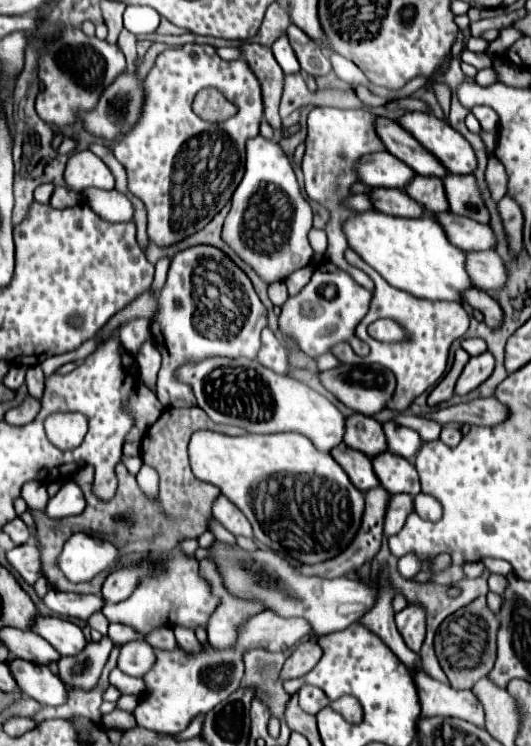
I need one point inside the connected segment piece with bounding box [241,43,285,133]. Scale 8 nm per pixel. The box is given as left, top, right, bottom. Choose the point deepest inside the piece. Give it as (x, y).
(260, 58)

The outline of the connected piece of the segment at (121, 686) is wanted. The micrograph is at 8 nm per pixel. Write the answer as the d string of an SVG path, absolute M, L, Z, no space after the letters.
M115 667L115 671L109 673L109 683L119 689L123 695L143 695L143 679L137 679L137 677L131 677L131 675L125 675L123 671L119 671Z

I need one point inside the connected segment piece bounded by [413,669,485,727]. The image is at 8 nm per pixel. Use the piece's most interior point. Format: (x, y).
(436, 698)

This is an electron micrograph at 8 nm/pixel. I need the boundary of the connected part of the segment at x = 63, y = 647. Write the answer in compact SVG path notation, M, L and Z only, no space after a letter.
M37 615L33 621L33 627L29 627L33 633L41 635L43 639L47 639L55 651L59 655L77 655L83 647L85 647L85 637L83 631L61 617L45 617L45 615Z

